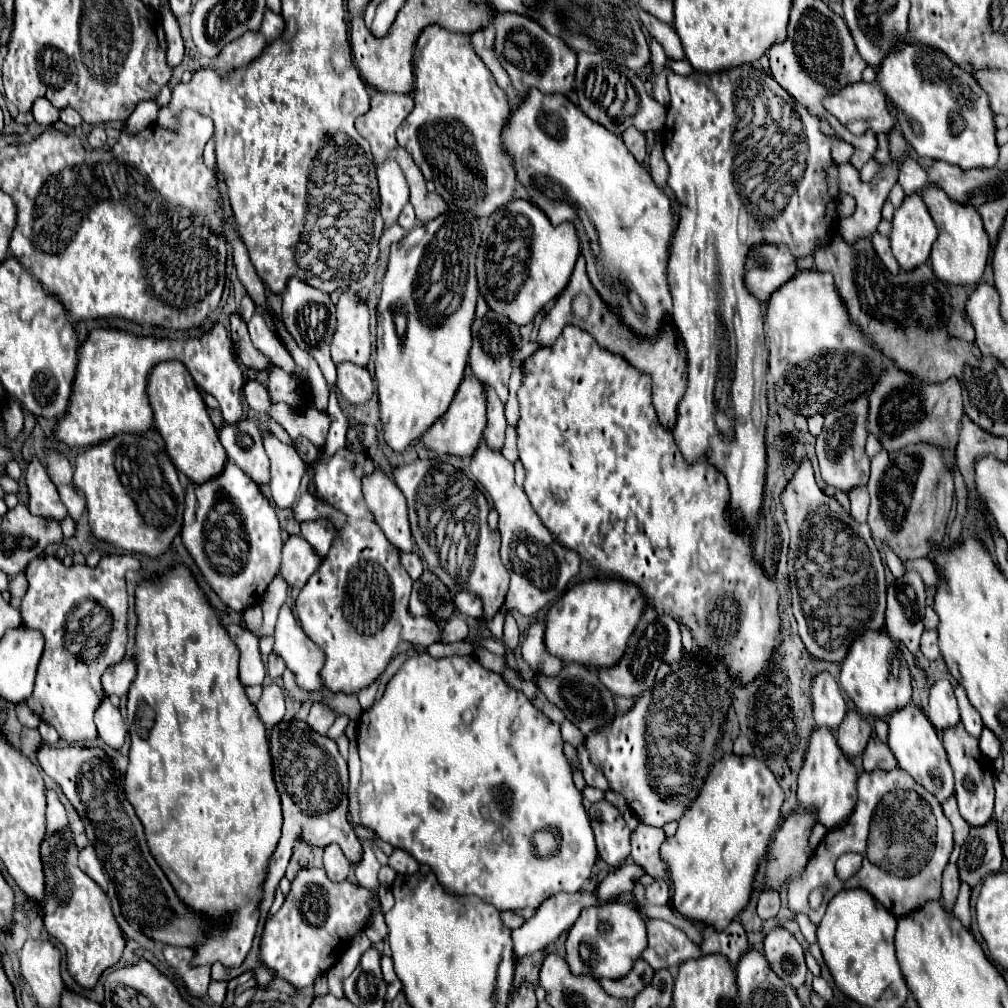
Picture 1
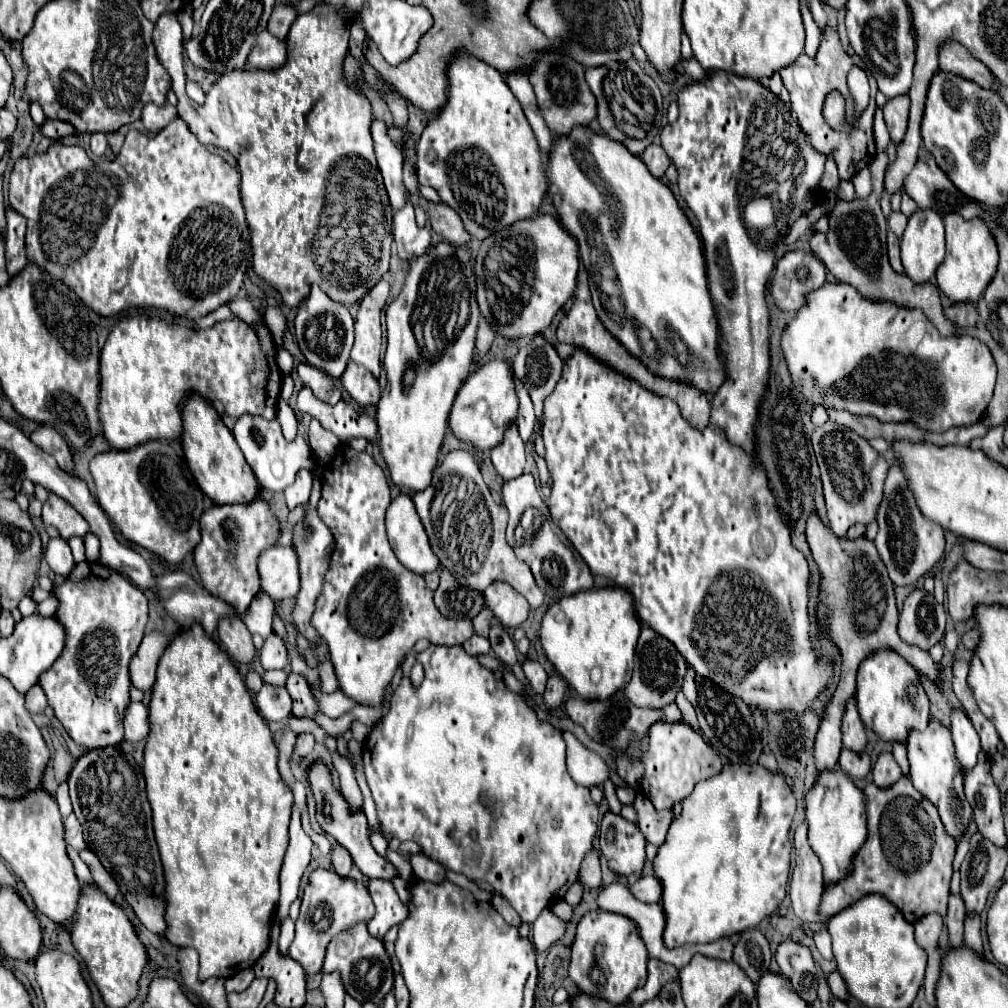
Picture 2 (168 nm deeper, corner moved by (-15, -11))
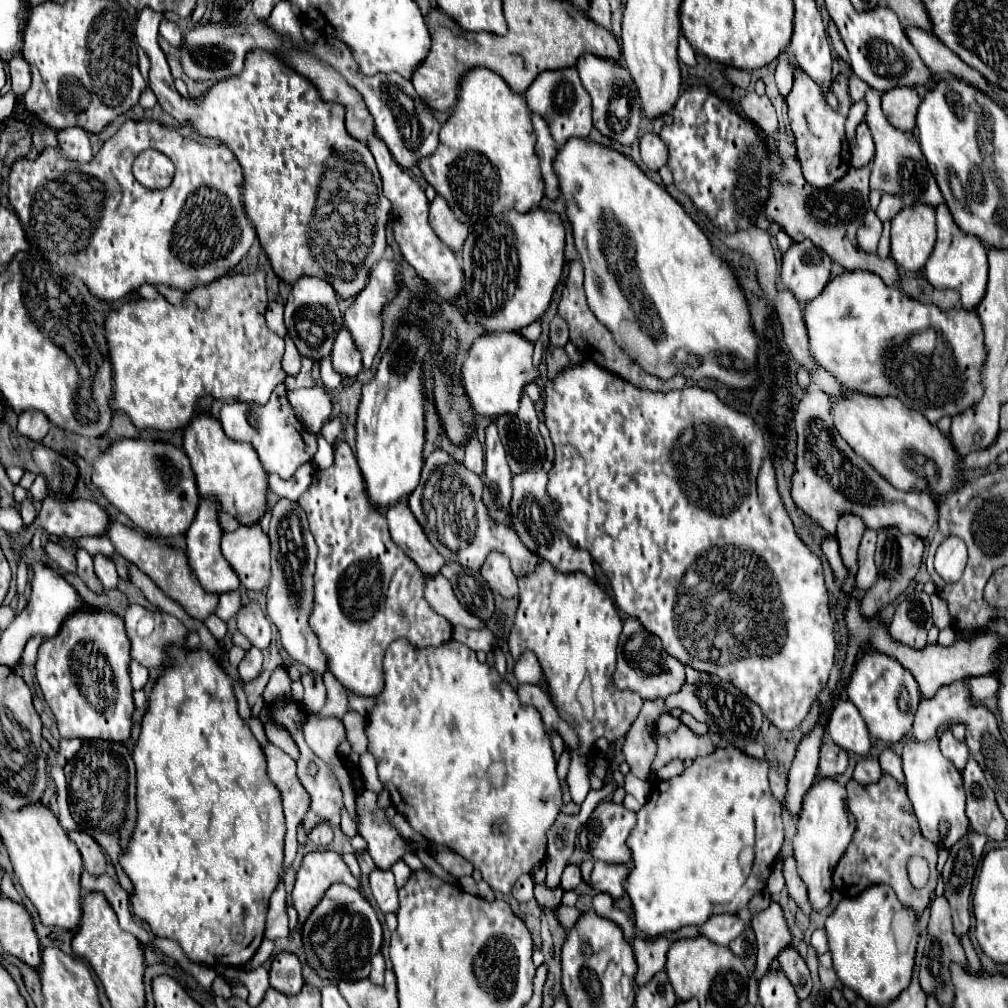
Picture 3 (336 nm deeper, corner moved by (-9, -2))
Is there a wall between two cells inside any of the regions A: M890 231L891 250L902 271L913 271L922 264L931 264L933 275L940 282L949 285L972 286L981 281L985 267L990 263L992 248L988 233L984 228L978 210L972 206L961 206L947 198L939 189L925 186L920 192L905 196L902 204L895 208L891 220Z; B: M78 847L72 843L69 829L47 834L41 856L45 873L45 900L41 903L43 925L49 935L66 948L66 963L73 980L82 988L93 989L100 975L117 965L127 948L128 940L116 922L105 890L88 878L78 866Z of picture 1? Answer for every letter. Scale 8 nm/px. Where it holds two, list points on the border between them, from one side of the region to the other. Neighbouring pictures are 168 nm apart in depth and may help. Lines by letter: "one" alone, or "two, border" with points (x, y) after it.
A: two, border (920, 192), (921, 198), (935, 222), (938, 232), (931, 246), (928, 262)
B: one

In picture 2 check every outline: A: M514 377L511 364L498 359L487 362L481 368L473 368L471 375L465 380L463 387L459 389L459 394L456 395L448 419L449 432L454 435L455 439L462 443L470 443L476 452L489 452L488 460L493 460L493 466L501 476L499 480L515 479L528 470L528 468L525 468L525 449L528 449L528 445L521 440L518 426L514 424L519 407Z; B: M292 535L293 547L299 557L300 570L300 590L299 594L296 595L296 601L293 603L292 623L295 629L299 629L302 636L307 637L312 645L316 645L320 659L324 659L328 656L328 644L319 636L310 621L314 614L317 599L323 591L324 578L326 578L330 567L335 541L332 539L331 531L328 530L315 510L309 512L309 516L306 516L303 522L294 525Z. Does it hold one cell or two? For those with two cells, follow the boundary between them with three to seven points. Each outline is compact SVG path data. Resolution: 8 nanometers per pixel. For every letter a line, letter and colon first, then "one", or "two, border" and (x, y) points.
A: two, border (513, 422), (511, 421), (503, 430), (500, 442), (488, 451)
B: one

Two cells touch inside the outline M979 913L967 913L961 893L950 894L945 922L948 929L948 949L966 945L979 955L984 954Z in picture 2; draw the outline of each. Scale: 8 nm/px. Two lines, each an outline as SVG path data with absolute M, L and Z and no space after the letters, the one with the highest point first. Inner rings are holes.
M961 893L950 894L948 898L948 914L945 922L948 929L948 949L958 949L964 945L964 923L968 915L965 908L965 901Z
M968 913L964 923L964 945L968 949L973 949L979 955L984 954L982 932L981 932L981 918L979 913Z

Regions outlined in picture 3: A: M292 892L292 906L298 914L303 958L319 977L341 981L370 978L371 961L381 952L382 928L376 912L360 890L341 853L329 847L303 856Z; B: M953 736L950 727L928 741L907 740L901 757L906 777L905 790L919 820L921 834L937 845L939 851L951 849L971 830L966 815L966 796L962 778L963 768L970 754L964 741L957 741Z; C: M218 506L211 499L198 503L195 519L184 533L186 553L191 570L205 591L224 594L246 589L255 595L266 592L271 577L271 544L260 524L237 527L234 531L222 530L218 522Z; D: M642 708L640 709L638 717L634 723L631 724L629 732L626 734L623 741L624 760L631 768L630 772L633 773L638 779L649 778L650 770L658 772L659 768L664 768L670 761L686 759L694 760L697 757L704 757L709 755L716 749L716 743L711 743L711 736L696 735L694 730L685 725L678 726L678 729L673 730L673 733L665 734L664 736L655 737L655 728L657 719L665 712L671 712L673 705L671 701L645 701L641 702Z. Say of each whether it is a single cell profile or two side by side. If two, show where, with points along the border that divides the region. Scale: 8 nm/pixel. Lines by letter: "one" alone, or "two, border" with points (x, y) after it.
A: two, border (358, 888), (349, 887), (340, 881), (334, 882), (312, 907), (299, 929)
B: two, border (938, 736), (938, 749), (961, 772)
C: two, border (223, 530), (219, 540), (220, 552), (237, 575), (241, 588)
D: two, border (655, 737), (655, 754), (650, 764), (652, 769)

